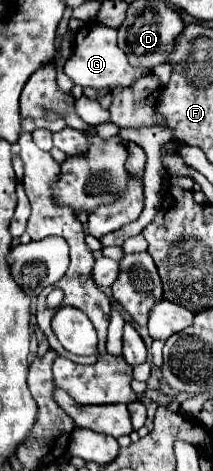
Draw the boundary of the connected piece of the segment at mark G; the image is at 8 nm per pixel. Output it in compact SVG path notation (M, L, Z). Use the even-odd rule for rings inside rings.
M88 22L76 32L74 50L72 50L72 56L64 64L64 72L74 84L78 84L82 88L90 86L90 88L96 88L96 90L128 88L138 78L150 74L150 70L146 70L146 68L130 66L126 54L116 44L116 30L108 28L108 26L102 26L100 22Z

